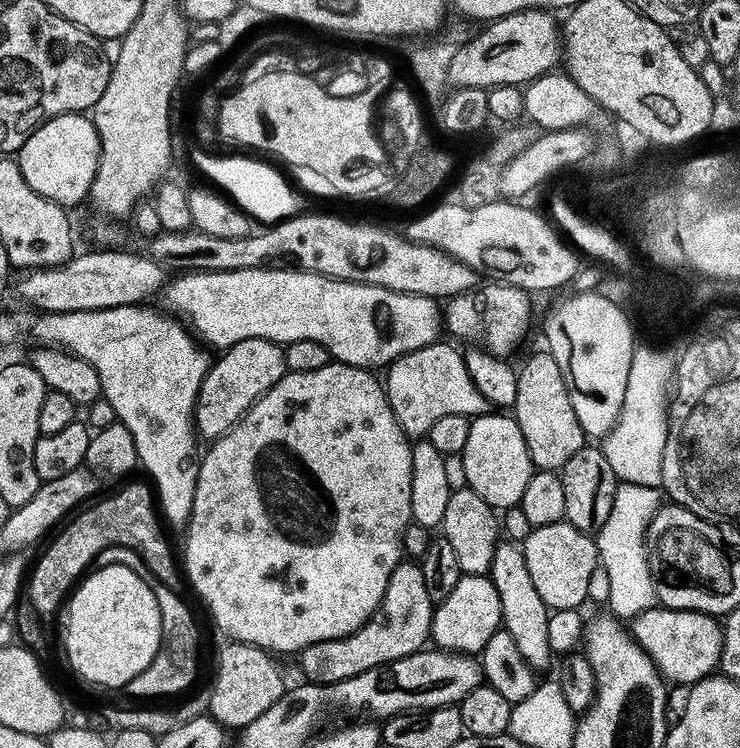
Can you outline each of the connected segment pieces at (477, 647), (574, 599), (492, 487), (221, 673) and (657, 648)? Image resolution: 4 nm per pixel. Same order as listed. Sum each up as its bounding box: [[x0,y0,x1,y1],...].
[[431,575,502,654],[522,522,598,610],[462,414,534,510],[208,642,286,730],[630,606,724,686]]

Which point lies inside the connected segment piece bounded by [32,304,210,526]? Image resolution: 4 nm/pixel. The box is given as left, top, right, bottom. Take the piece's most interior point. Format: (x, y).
(150, 369)

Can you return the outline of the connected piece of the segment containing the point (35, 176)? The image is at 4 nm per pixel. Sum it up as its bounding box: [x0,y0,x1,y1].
[18,112,100,206]

